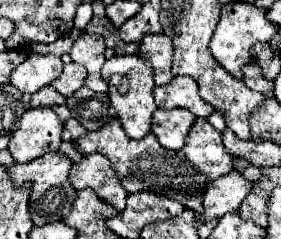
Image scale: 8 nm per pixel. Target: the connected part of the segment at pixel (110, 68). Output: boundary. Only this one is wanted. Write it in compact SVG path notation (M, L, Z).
M114 55L112 59L108 59L102 67L102 77L108 75L126 75L130 79L130 85L128 85L128 93L126 95L120 95L116 89L110 91L110 101L112 101L112 107L116 109L118 113L118 119L126 131L128 137L140 141L144 139L146 133L150 133L152 129L152 115L156 113L156 103L154 103L154 75L152 75L152 65L146 61L146 59L140 59L138 55Z

